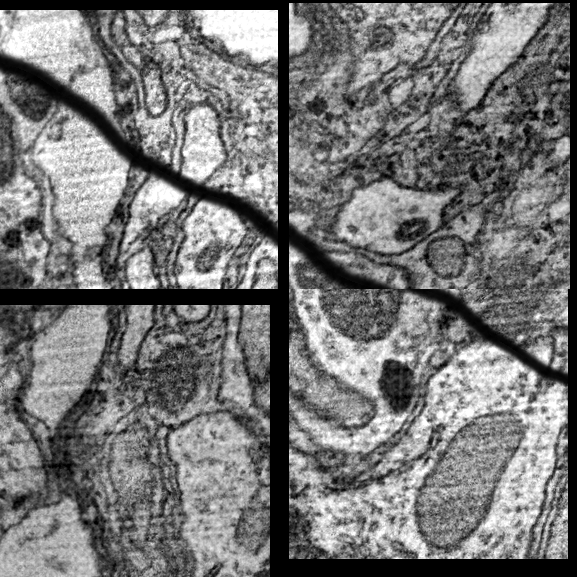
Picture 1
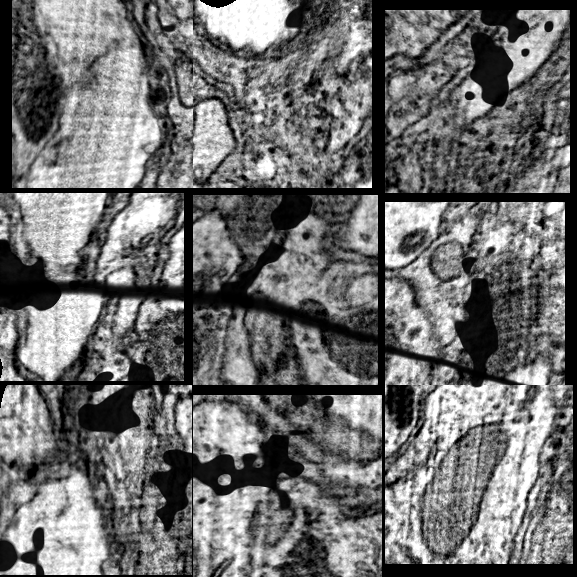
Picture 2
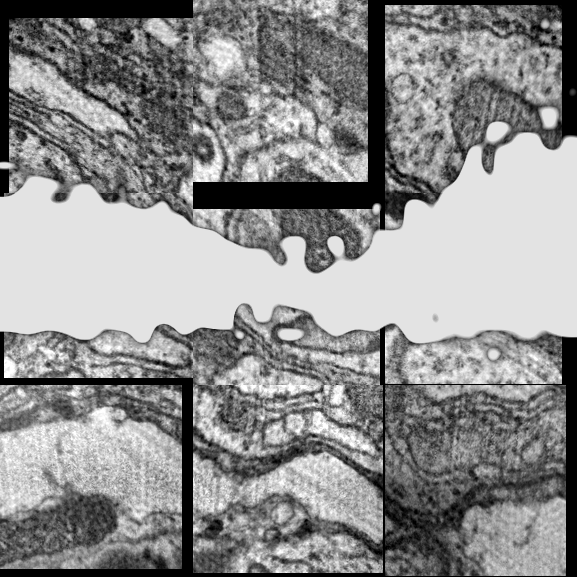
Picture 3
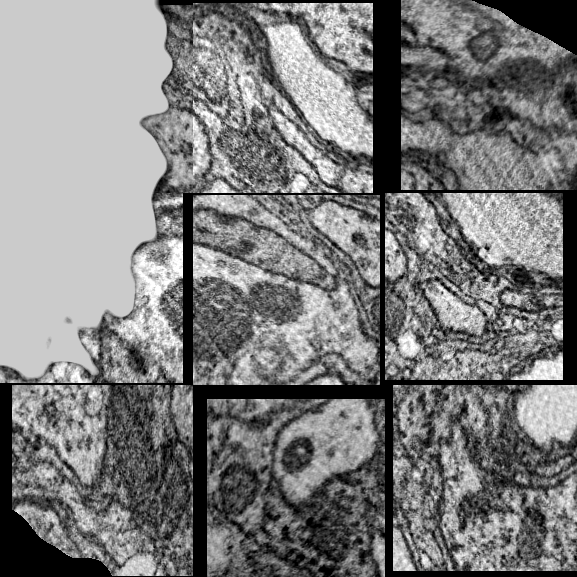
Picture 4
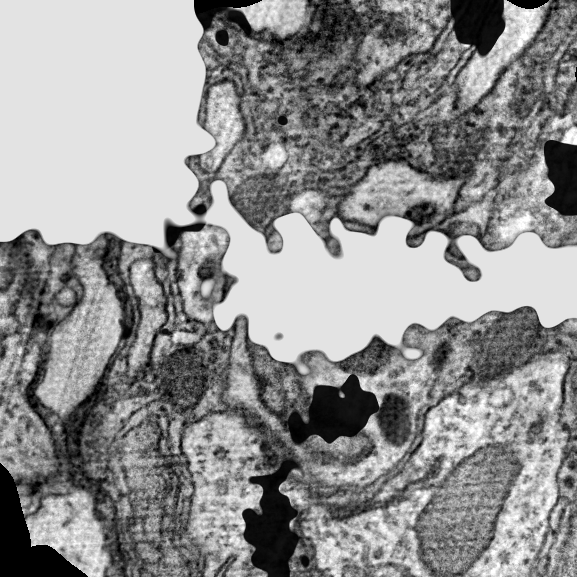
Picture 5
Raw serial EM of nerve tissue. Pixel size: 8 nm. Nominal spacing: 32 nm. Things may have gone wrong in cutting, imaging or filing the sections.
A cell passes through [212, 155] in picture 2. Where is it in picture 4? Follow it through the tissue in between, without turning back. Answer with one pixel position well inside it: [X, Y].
[456, 316]

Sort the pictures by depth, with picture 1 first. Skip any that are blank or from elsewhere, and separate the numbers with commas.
1, 2, 5, 4, 3

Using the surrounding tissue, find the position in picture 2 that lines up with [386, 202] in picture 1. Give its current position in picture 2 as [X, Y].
[390, 215]

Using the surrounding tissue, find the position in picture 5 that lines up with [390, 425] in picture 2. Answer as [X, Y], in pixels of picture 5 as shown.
[385, 440]

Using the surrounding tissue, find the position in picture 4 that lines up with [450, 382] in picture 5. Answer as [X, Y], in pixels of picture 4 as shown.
[111, 359]

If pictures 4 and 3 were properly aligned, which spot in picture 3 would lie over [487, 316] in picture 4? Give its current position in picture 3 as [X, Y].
[89, 348]

